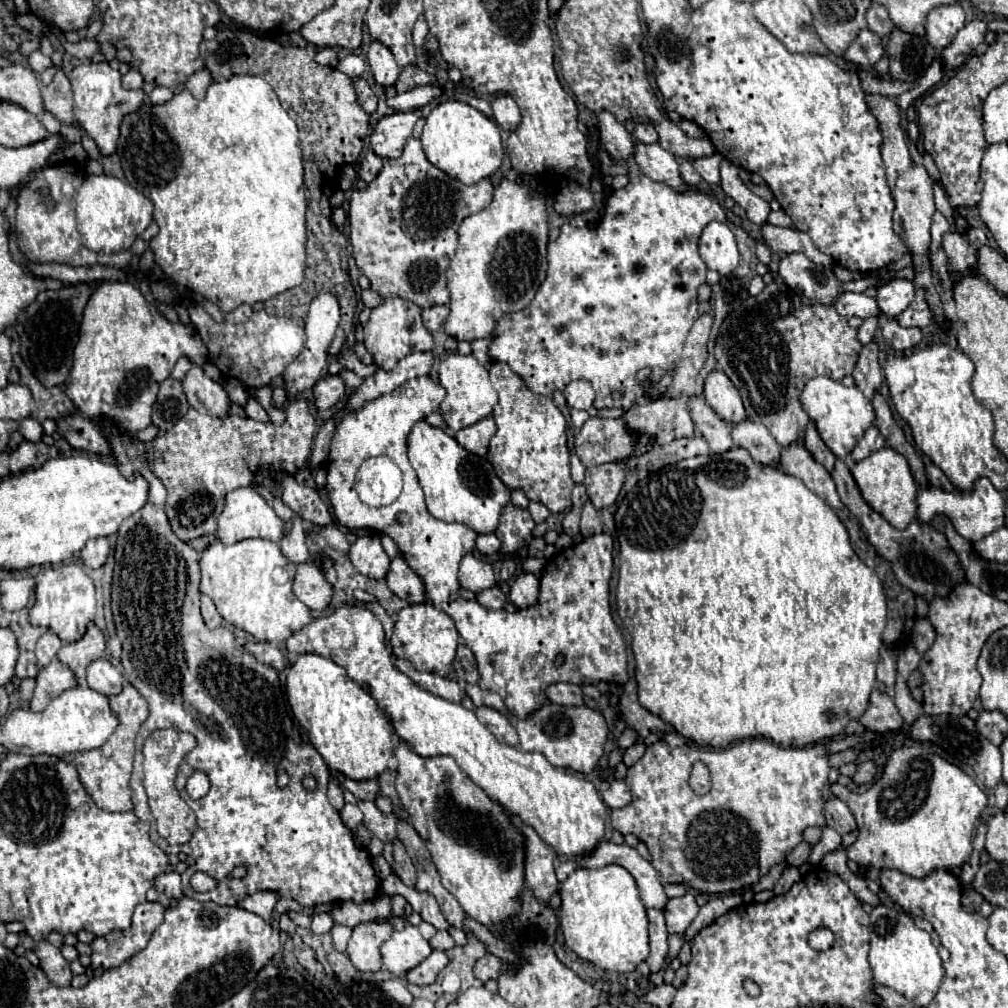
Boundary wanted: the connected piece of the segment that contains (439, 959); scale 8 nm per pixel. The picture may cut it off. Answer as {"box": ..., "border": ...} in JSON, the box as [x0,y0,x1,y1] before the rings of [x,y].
{"box":[407,951,449,985],"border":[[[433,951],[423,963],[419,963],[417,967],[413,967],[407,973],[407,981],[413,985],[429,985],[435,983],[439,971],[449,963],[447,955],[443,951]]]}

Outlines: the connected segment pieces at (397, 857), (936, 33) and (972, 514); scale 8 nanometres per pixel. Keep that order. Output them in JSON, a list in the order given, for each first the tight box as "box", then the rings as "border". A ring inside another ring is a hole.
[{"box":[393,839,417,887],"border":[[[393,839],[393,871],[395,875],[407,885],[407,887],[413,887],[415,881],[417,881],[417,871],[415,871],[415,865],[411,861],[411,857],[407,855],[403,843],[399,839]]]},{"box":[925,5,965,49],"border":[[[941,5],[935,7],[929,15],[927,15],[927,23],[925,23],[925,39],[937,49],[945,49],[953,37],[957,35],[957,31],[965,25],[965,11],[961,9],[961,5]]]},{"box":[917,477,1005,541],"border":[[[981,477],[977,479],[973,491],[969,493],[963,493],[963,491],[953,491],[953,493],[947,493],[939,487],[925,487],[921,489],[919,487],[919,493],[917,493],[917,519],[921,523],[929,523],[933,519],[933,515],[949,515],[953,527],[957,527],[957,533],[969,541],[981,541],[983,537],[991,535],[993,531],[1001,529],[1003,523],[1005,523],[1005,495],[999,493],[989,479]]]}]

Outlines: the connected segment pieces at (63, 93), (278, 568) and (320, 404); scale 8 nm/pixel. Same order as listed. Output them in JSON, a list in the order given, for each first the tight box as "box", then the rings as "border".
[{"box":[41,71,73,123],"border":[[[63,71],[55,73],[53,81],[47,87],[43,87],[41,95],[43,95],[45,111],[55,115],[63,123],[73,123],[73,111],[71,111],[73,95],[71,95],[69,79],[65,77]]]},{"box":[201,539,313,643],"border":[[[243,539],[235,545],[211,543],[201,557],[201,593],[209,595],[221,617],[251,633],[257,641],[281,643],[313,621],[311,609],[291,591],[295,563],[267,539]]]},{"box":[313,375,345,409],"border":[[[327,375],[313,387],[313,399],[317,409],[331,409],[345,397],[345,381],[339,375]]]}]

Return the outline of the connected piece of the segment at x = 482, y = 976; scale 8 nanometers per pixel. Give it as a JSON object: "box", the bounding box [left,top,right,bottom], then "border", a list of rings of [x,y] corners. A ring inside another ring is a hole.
{"box":[473,953,501,983],"border":[[[491,953],[481,957],[473,967],[473,975],[483,983],[489,981],[489,979],[497,979],[499,973],[501,973],[501,959],[491,955]]]}

